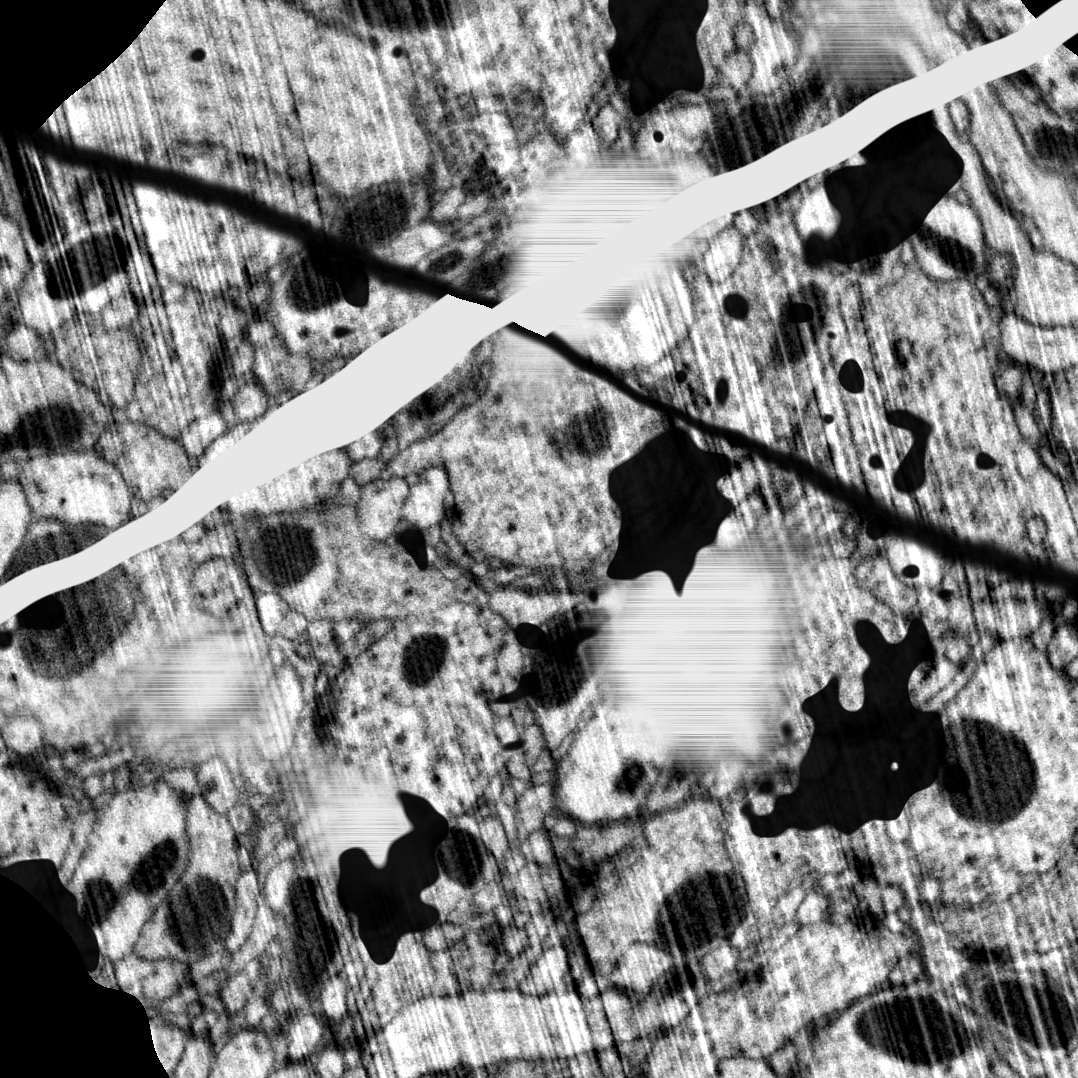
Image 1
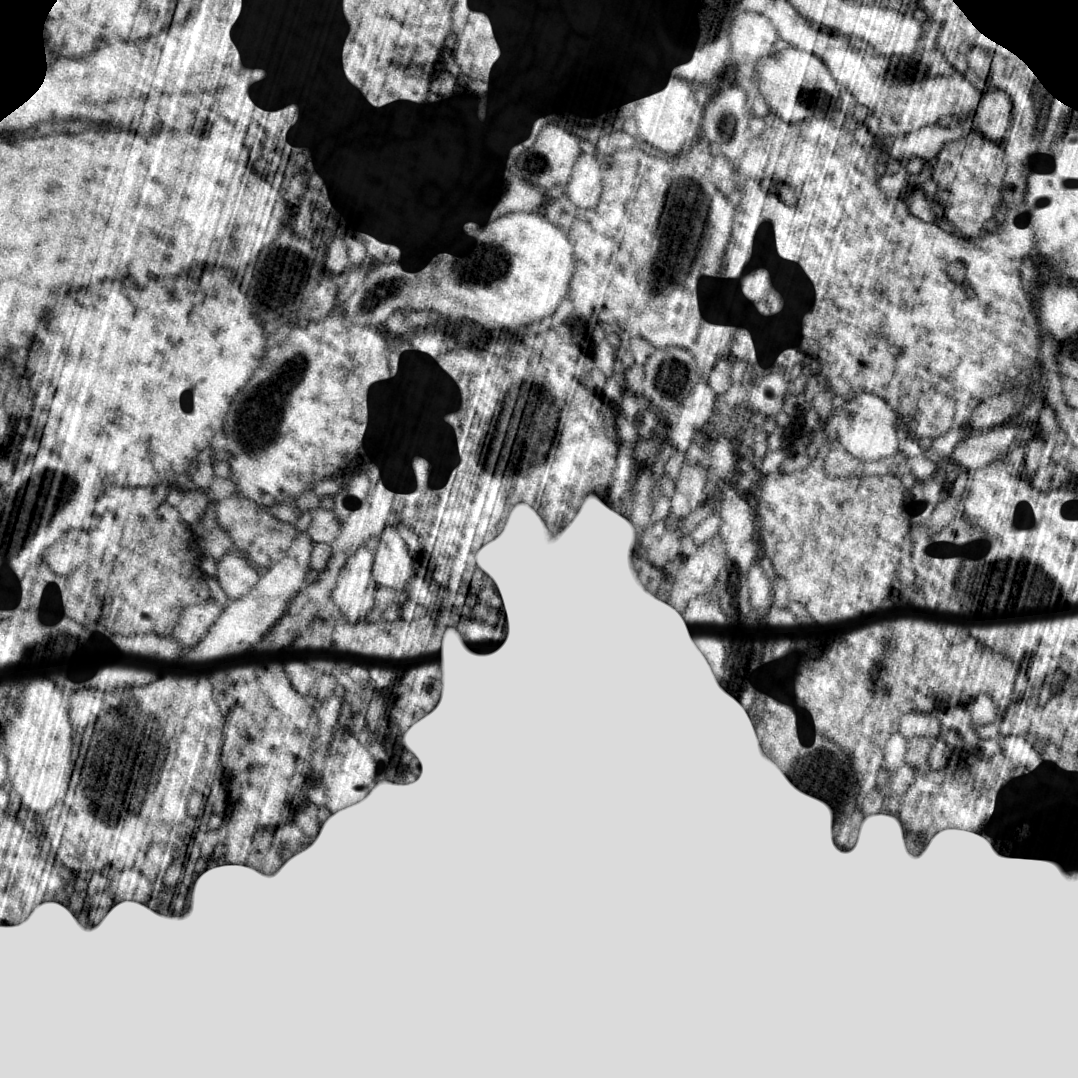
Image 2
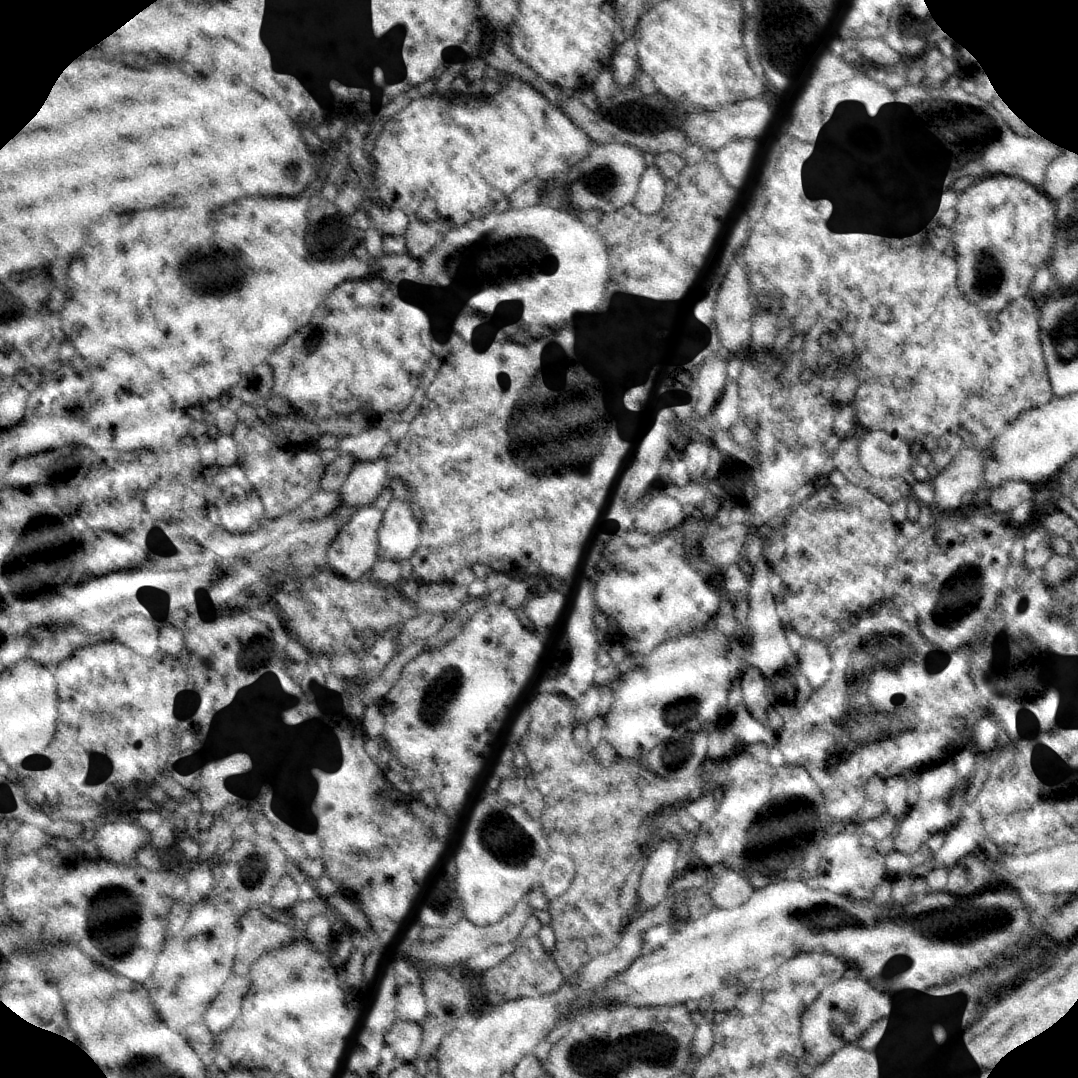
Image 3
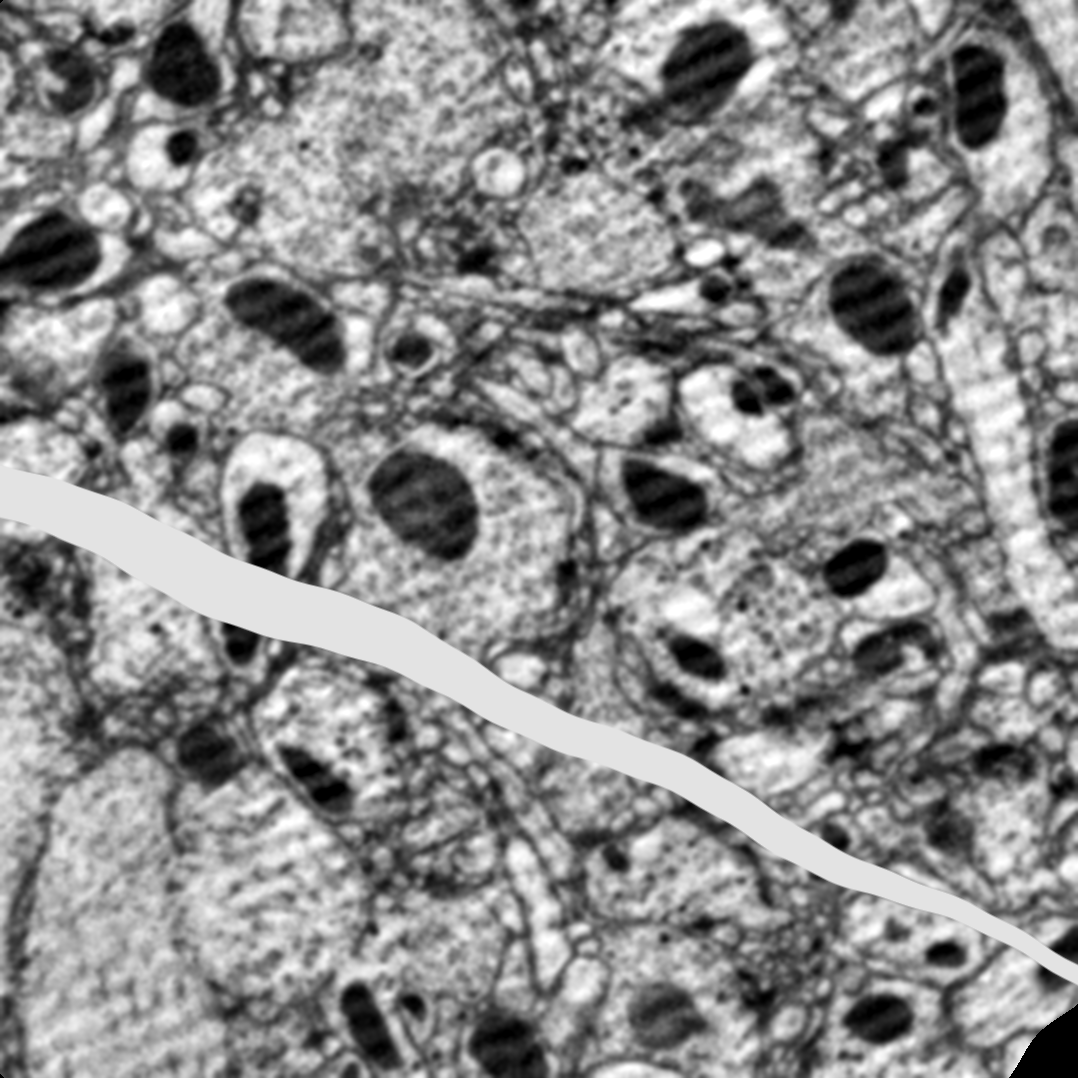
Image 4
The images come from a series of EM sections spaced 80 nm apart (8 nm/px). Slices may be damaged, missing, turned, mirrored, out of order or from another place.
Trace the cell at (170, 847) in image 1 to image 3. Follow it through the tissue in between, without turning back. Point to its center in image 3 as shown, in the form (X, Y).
(188, 973)

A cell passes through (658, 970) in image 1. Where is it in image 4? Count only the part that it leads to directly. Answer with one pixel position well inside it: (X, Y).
(919, 361)

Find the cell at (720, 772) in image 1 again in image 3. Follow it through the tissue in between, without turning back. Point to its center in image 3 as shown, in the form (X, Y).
(756, 700)

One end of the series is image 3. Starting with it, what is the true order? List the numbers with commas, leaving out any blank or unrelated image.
3, 4, 2, 1

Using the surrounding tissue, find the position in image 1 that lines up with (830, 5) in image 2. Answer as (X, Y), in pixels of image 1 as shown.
(1015, 174)

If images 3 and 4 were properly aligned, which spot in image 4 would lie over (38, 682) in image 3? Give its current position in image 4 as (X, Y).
(626, 1075)

